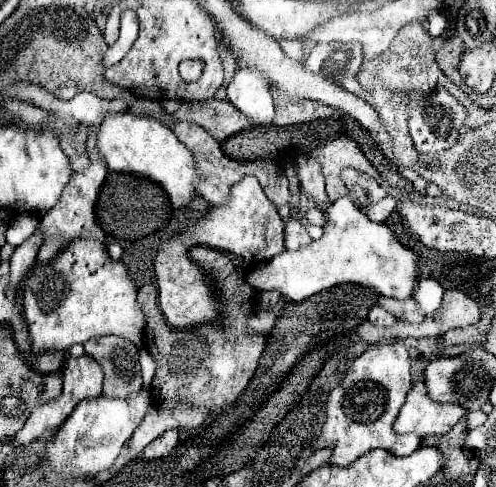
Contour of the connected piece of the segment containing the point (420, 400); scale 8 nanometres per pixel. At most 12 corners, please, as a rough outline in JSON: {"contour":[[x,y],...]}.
{"contour":[[419,381],[393,429],[399,435],[445,435],[465,415],[435,403]]}

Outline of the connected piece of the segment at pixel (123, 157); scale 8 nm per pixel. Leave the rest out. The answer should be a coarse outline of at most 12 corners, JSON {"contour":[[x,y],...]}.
{"contour":[[111,113],[107,167],[157,183],[179,209],[195,195],[193,153],[153,117]]}

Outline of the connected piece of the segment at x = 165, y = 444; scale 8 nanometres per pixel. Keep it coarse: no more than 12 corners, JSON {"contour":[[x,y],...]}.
{"contour":[[167,429],[143,449],[146,460],[165,457],[179,442],[179,431]]}

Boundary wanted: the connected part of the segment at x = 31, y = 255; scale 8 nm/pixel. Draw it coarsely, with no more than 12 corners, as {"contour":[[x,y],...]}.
{"contour":[[37,231],[11,257],[9,299],[15,301],[25,273],[33,267],[41,235]]}

